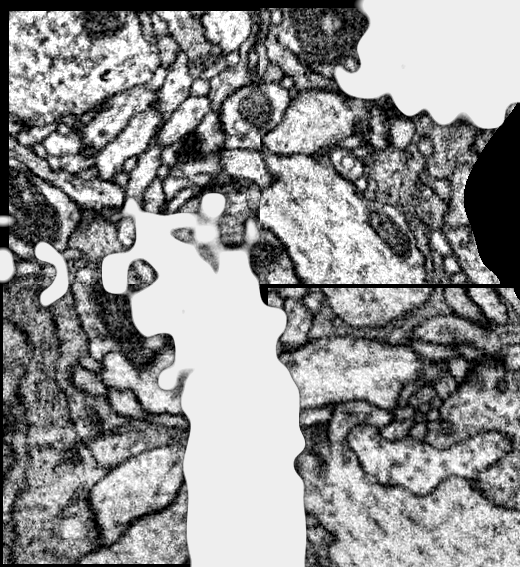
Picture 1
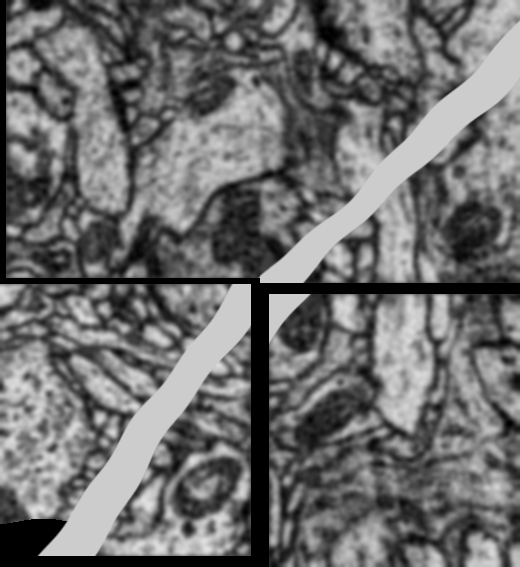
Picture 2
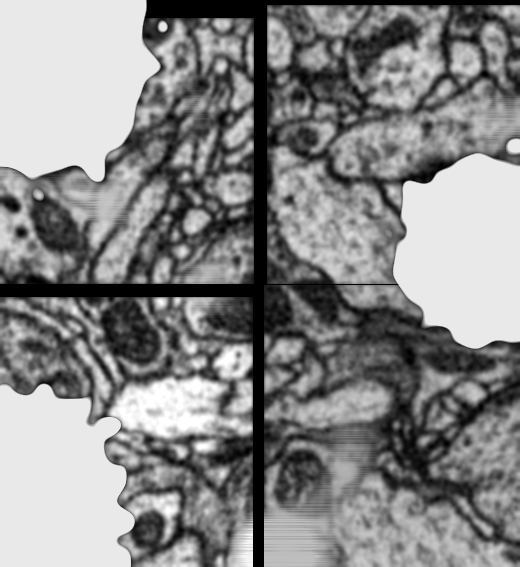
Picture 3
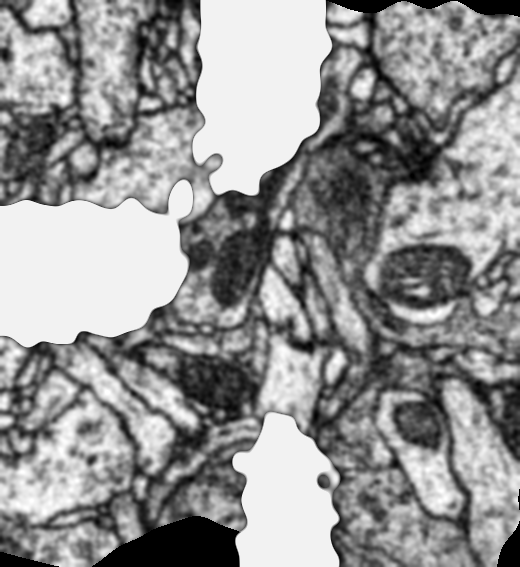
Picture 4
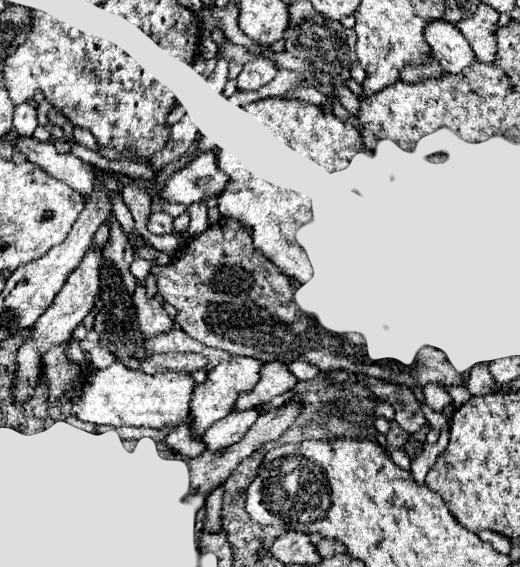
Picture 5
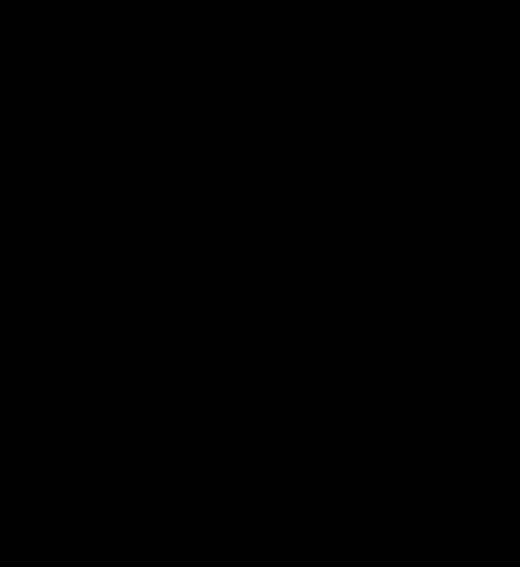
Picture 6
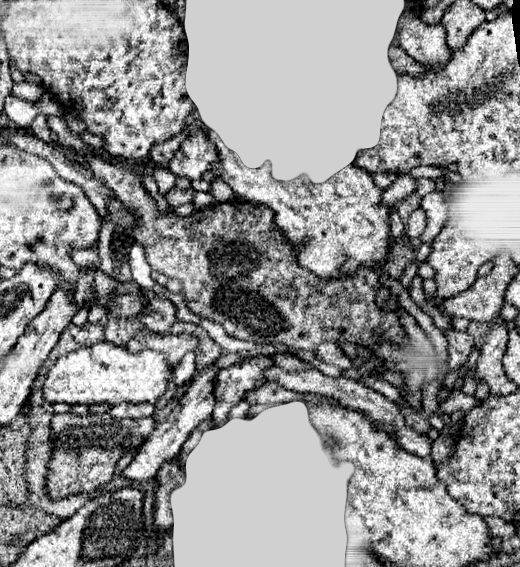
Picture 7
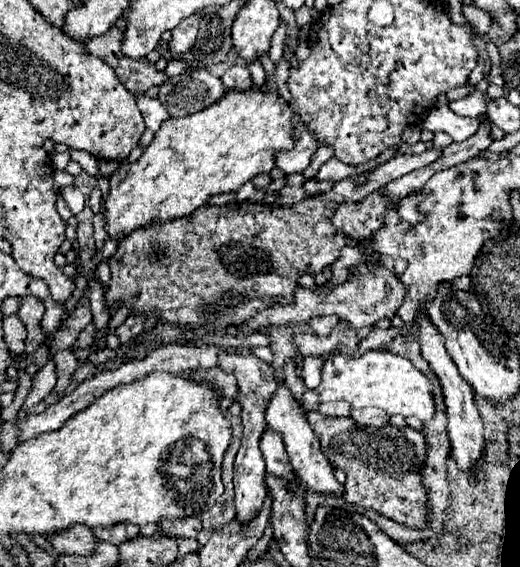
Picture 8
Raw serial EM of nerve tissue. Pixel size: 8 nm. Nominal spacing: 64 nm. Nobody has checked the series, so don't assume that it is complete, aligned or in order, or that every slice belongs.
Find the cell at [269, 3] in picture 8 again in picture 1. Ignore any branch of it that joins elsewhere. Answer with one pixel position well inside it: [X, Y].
[227, 23]

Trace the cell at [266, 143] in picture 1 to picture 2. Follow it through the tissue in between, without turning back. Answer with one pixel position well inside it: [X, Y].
[103, 168]

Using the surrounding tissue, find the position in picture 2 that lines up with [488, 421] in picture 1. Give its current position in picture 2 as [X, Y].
[388, 17]

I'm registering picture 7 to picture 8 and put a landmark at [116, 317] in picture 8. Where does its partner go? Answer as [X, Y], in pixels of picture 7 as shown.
[361, 332]

